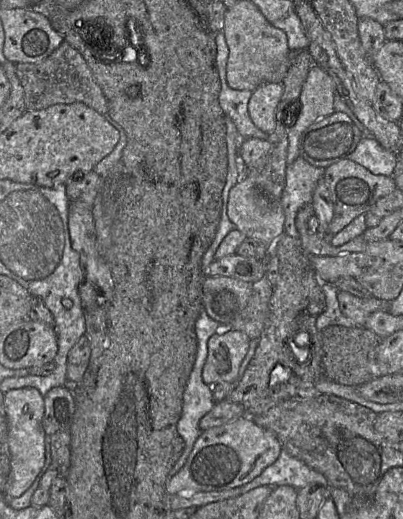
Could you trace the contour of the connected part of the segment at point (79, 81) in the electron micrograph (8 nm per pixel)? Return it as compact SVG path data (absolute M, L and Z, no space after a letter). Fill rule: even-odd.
M63 41L46 59L38 63L16 64L16 74L23 86L26 111L45 109L55 104L84 103L102 115L108 114L105 95L93 78L83 56Z

